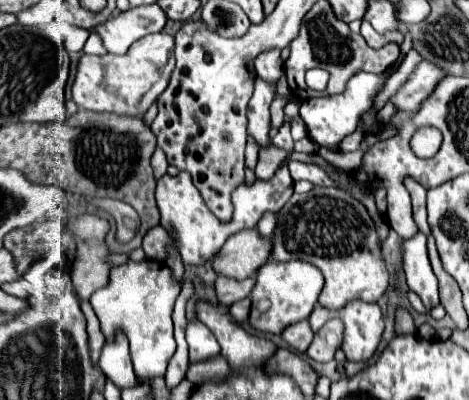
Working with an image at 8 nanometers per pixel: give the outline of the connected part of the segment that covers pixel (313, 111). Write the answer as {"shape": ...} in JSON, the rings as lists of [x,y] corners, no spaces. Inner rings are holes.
{"shape":[[[356,73],[346,87],[346,93],[334,95],[334,97],[316,97],[316,99],[308,99],[302,103],[300,107],[300,115],[308,127],[308,137],[318,143],[320,147],[328,147],[328,149],[336,149],[340,145],[340,141],[350,135],[362,113],[370,109],[372,97],[376,95],[376,91],[382,87],[384,83],[384,75],[374,75],[374,73]]]}

